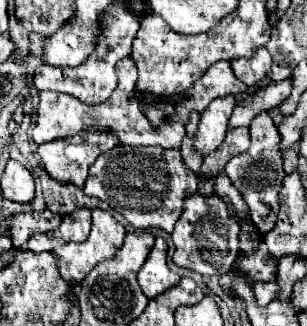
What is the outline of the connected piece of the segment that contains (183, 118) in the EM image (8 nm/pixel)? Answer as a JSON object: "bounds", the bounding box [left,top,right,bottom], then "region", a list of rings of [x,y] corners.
{"bounds":[139,61,247,125],"region":[[[217,61],[209,71],[195,81],[195,85],[181,93],[181,95],[171,95],[171,97],[153,97],[147,101],[139,103],[141,113],[147,113],[147,103],[153,103],[157,109],[165,113],[165,121],[173,123],[179,121],[181,125],[187,125],[189,113],[193,111],[203,111],[213,99],[217,97],[227,97],[227,95],[243,95],[247,87],[239,83],[239,79],[233,75],[231,63],[227,61]]]}

